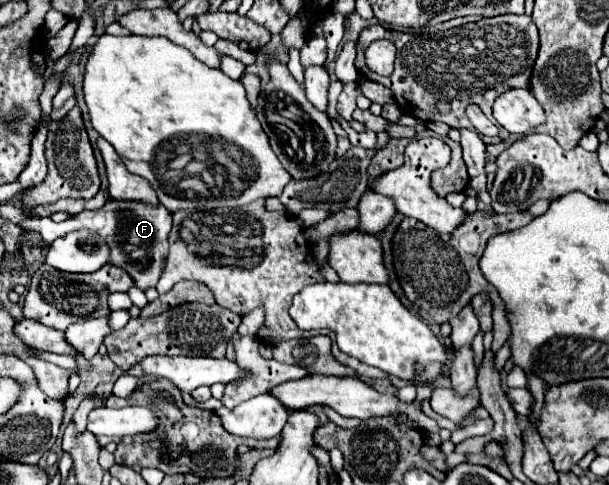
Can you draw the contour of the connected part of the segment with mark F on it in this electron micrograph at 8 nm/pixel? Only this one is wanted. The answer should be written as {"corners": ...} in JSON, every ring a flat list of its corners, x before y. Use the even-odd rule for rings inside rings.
{"corners":[[108,200,106,206,102,206,100,210,80,212,78,216,70,216,64,222,52,222,50,218,30,218,20,226,24,230,38,230,46,244,68,234,70,230,84,228,84,230,92,230,94,234,100,234,100,238,108,242,110,264,120,266,122,270,128,270,130,278,134,280,134,286,146,292,150,286,156,286,156,282,160,280,160,274,164,272,164,264,168,256,168,234,172,228,172,214,164,210,164,206,160,204,144,206,142,202]]}

